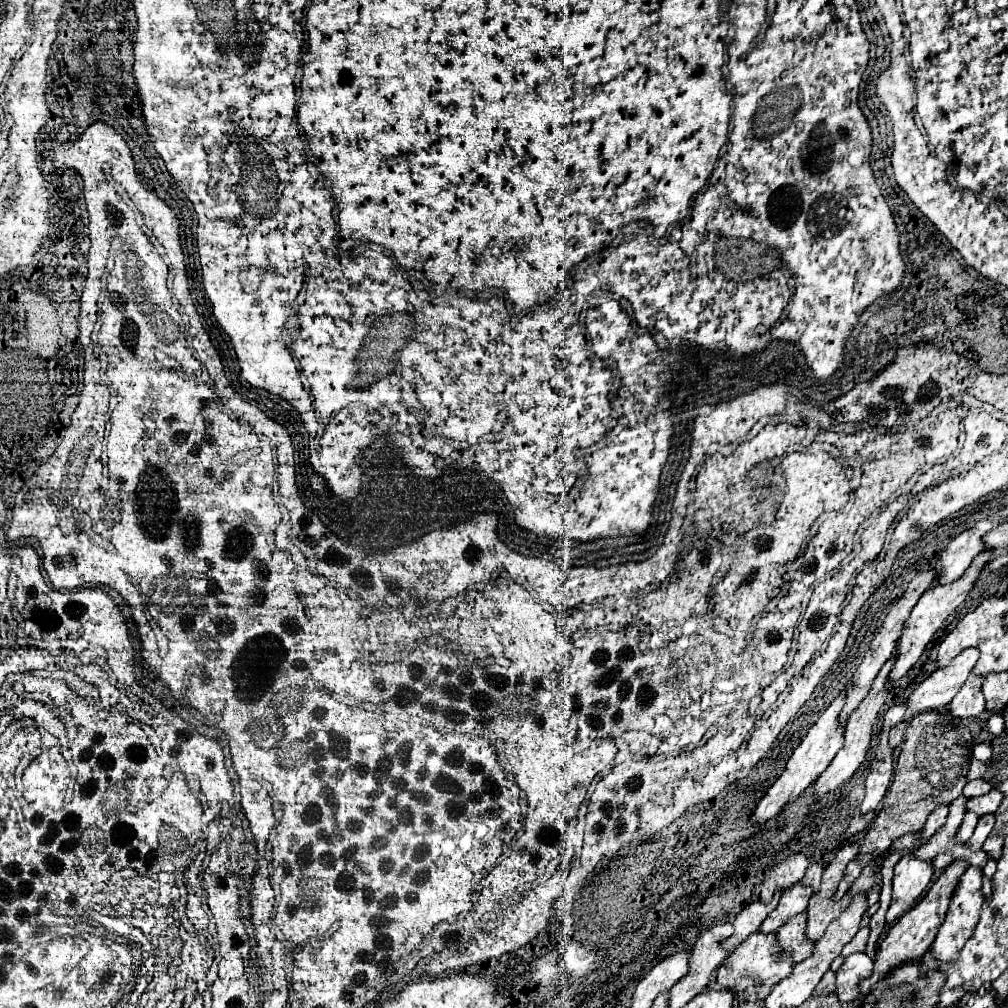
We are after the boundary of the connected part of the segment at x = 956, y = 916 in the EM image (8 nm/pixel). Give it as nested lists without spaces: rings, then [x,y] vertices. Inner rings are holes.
[[[967,867],[965,873],[959,877],[959,883],[951,895],[951,903],[949,903],[949,911],[947,917],[943,921],[943,925],[937,931],[937,937],[931,945],[931,951],[935,953],[935,957],[939,961],[955,961],[959,957],[959,951],[963,949],[965,941],[971,937],[973,933],[973,925],[977,925],[977,917],[983,905],[983,893],[981,893],[981,869],[977,867]]]

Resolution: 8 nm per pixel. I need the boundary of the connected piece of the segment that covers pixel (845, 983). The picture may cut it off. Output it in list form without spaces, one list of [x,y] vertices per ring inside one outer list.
[[[853,953],[845,957],[843,965],[835,971],[835,985],[837,985],[837,997],[841,1003],[851,1007],[857,1001],[857,981],[869,977],[873,969],[873,961],[867,957],[867,953]]]

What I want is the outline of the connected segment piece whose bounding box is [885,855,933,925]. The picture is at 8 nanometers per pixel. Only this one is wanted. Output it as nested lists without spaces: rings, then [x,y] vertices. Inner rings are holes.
[[[909,855],[899,859],[899,863],[895,865],[895,875],[893,875],[891,905],[885,913],[887,925],[893,925],[913,905],[917,905],[923,891],[929,887],[931,877],[933,877],[933,869],[929,861],[921,861]]]

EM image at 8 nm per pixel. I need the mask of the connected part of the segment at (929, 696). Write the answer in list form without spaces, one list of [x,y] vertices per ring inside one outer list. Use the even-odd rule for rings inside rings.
[[[965,649],[947,667],[933,671],[923,683],[919,683],[913,689],[913,693],[909,695],[909,699],[905,703],[907,711],[905,711],[903,723],[893,727],[889,733],[889,747],[891,749],[901,745],[901,739],[903,739],[901,733],[911,717],[915,717],[923,711],[943,711],[949,705],[949,701],[955,697],[959,687],[969,677],[977,657],[979,657],[977,649]]]

